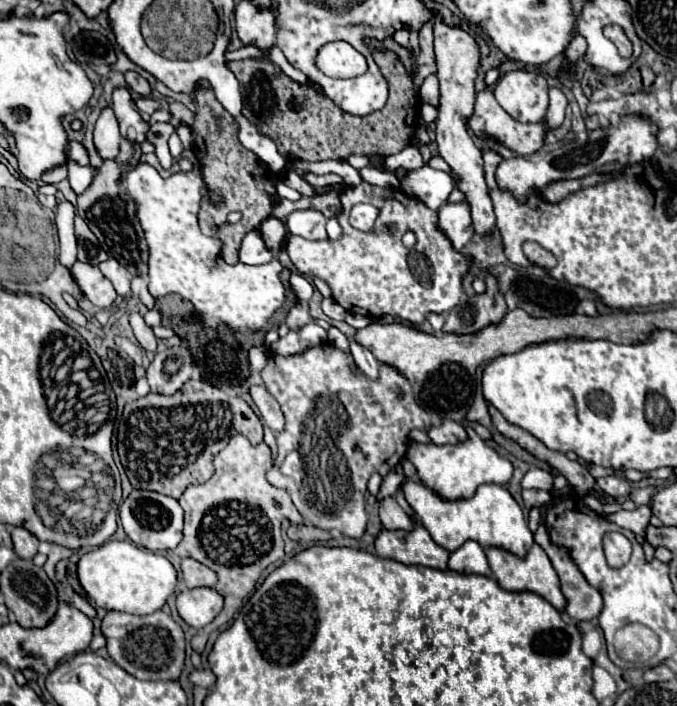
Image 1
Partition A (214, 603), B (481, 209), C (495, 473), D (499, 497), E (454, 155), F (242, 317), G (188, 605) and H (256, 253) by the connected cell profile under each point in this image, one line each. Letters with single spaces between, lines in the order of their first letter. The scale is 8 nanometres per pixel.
A G
B E
C
D
F
H

